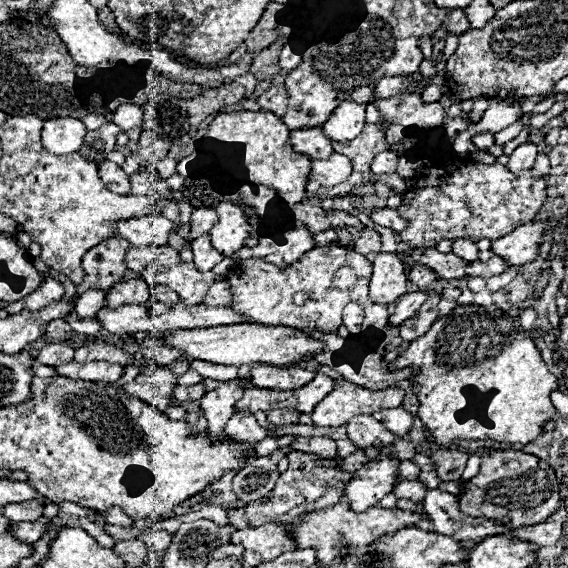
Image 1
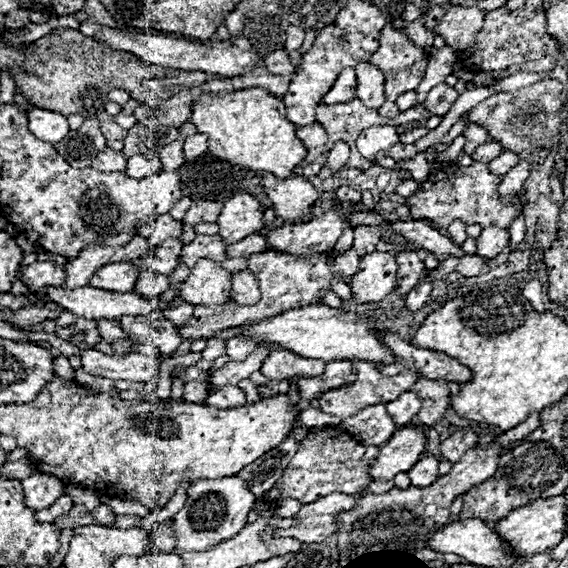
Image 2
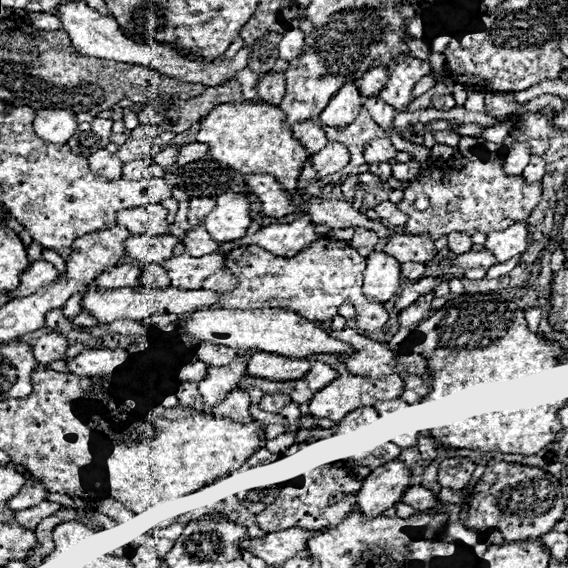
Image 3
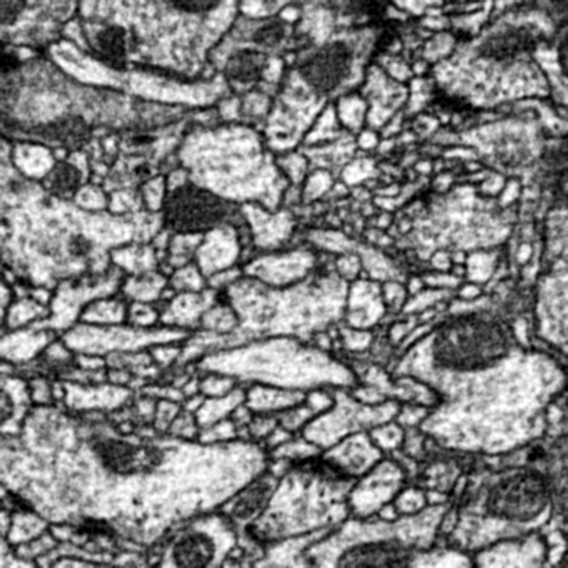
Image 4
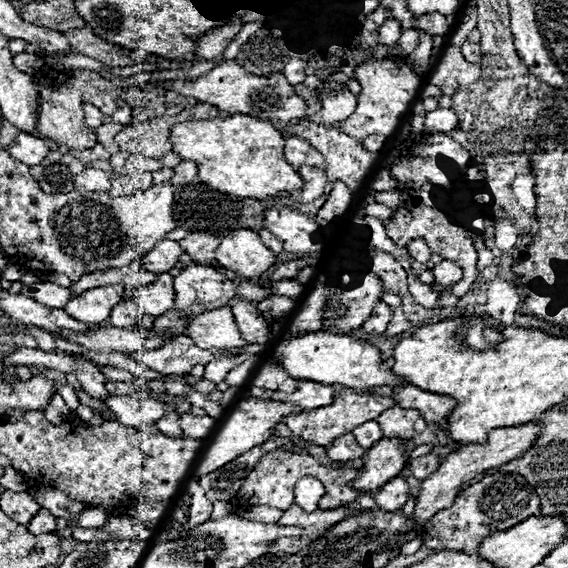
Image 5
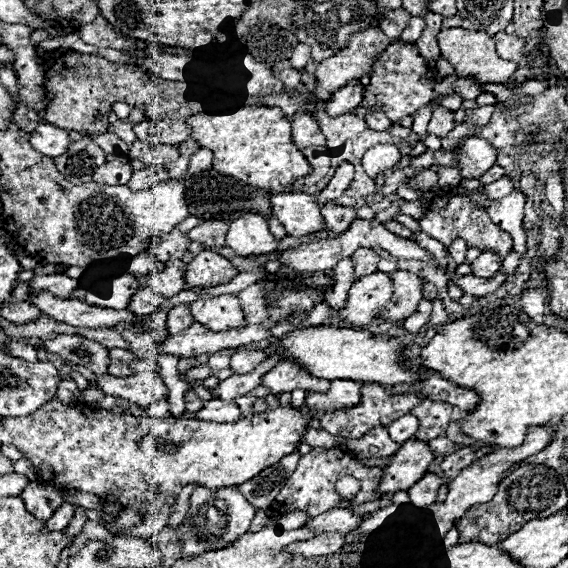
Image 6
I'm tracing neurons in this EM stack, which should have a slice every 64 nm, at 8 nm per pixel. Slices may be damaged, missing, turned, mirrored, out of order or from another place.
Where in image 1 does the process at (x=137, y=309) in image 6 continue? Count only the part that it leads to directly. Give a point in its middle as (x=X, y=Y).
(x=160, y=294)

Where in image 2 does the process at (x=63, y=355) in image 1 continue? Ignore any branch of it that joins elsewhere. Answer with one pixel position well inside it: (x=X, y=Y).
(x=62, y=367)

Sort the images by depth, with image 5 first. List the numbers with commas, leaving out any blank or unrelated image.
5, 6, 2, 4, 3, 1

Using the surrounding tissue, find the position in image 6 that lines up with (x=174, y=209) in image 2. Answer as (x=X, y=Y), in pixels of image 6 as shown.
(x=176, y=224)

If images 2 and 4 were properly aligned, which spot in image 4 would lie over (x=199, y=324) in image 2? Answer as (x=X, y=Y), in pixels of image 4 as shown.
(x=184, y=357)

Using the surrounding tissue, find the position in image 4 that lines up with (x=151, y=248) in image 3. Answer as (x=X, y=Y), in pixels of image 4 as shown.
(x=139, y=284)

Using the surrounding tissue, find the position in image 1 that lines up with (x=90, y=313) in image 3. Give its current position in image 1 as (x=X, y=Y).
(x=95, y=325)

